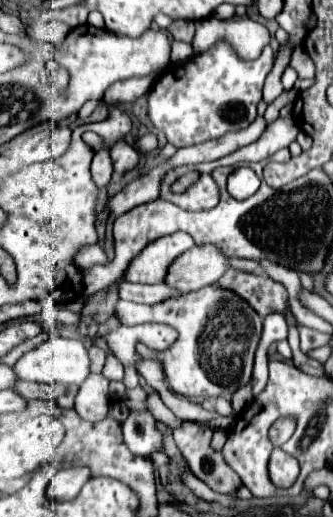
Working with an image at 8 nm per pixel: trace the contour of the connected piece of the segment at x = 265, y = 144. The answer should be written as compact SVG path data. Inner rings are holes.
M291 117L287 119L277 119L273 121L267 131L251 145L247 147L241 147L229 155L225 155L223 159L219 161L213 161L213 163L203 163L203 173L215 169L215 167L221 167L221 165L237 165L237 163L255 163L255 161L263 161L263 159L269 159L273 153L277 153L279 149L283 147L289 147L291 141L295 141L299 133L299 127L295 125L295 121Z

